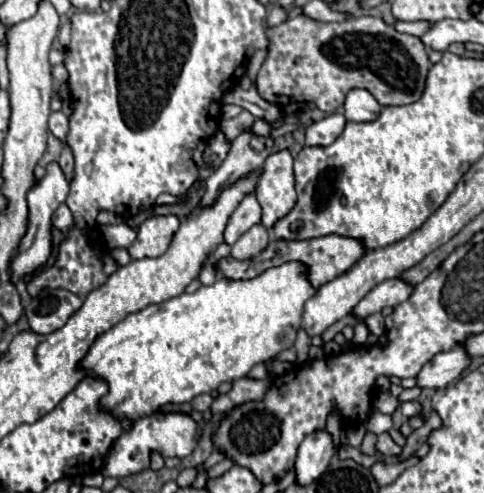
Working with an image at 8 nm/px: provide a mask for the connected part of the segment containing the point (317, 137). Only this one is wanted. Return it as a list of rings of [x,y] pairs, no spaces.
[[[334,113],[324,117],[322,121],[310,125],[306,129],[306,145],[330,145],[344,131],[346,117],[342,113]]]

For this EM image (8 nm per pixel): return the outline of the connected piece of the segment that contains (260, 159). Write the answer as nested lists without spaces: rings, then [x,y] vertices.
[[[246,129],[244,133],[240,133],[240,137],[236,137],[232,141],[232,147],[228,151],[228,157],[224,159],[224,163],[212,173],[212,177],[208,177],[206,181],[206,195],[202,199],[202,205],[210,205],[214,203],[214,199],[220,195],[220,191],[224,187],[228,187],[230,183],[234,183],[236,179],[248,175],[254,169],[262,169],[264,161],[272,153],[274,139],[271,136],[266,138],[266,149],[262,153],[256,153],[250,149],[250,139],[252,139],[252,129]]]

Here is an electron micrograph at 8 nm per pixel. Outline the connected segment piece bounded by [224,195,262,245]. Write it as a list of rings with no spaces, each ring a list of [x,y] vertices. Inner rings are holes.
[[[246,195],[244,201],[236,207],[236,211],[230,215],[230,221],[226,225],[224,231],[224,241],[228,245],[232,245],[242,233],[246,233],[252,225],[260,223],[262,211],[260,211],[260,203],[256,201],[254,195]]]

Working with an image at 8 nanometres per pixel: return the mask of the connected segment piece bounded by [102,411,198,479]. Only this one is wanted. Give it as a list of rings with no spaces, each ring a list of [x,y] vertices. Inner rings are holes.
[[[154,413],[150,417],[142,417],[132,425],[130,431],[124,431],[108,451],[108,457],[104,459],[102,475],[106,477],[128,477],[134,473],[140,473],[150,467],[150,453],[158,451],[162,457],[186,457],[194,451],[198,441],[198,425],[190,415],[184,413]]]

